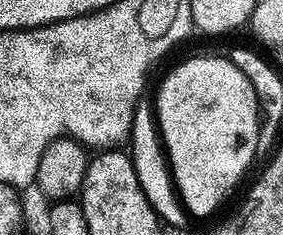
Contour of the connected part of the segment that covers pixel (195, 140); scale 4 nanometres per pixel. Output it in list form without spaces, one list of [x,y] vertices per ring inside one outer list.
[[[227,56],[189,58],[162,80],[155,119],[181,204],[194,219],[215,213],[257,158],[262,117],[251,80]]]

